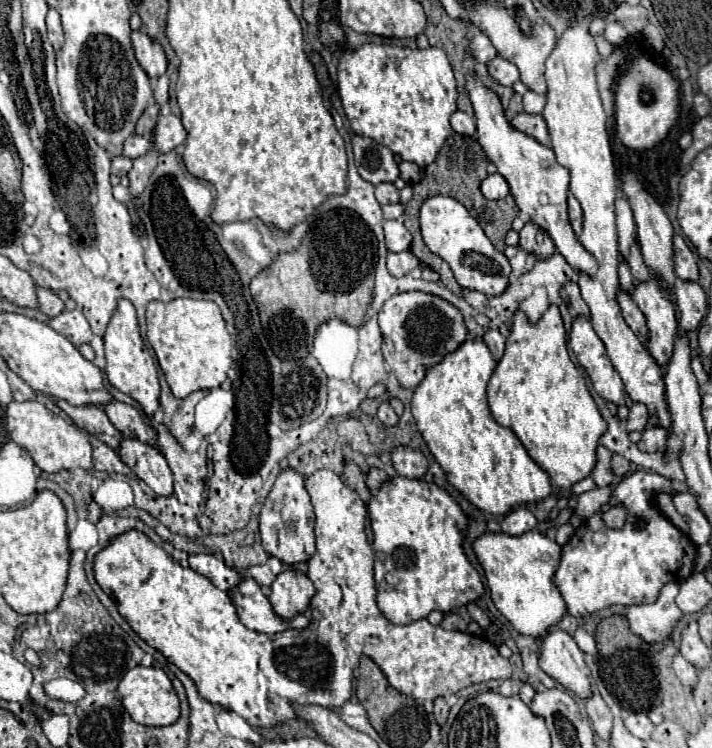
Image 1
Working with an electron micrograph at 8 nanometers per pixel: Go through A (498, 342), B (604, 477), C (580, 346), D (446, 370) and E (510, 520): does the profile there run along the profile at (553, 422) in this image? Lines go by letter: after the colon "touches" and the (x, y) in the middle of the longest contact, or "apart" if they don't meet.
A: touches (503, 351)
B: touches (595, 460)
C: touches (571, 354)
D: touches (513, 431)
E: apart

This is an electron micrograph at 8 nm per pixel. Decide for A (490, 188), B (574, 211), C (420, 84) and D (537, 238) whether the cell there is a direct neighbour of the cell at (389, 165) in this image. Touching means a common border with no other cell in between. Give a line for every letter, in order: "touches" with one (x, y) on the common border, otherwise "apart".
A: apart
B: apart
C: touches (375, 141)
D: apart

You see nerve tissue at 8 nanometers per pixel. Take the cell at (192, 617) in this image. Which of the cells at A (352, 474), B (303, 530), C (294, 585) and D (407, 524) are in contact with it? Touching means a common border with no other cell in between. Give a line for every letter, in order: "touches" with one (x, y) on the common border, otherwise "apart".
A: touches (353, 490)
B: touches (314, 517)
C: touches (313, 586)
D: touches (376, 596)

